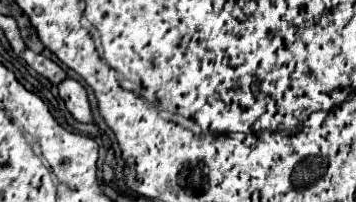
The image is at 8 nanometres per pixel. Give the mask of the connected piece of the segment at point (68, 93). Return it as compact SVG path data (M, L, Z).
M65 79L59 85L59 95L65 101L69 113L79 123L93 123L93 113L91 113L89 97L87 97L87 91L83 89L81 83L77 83L75 79Z

